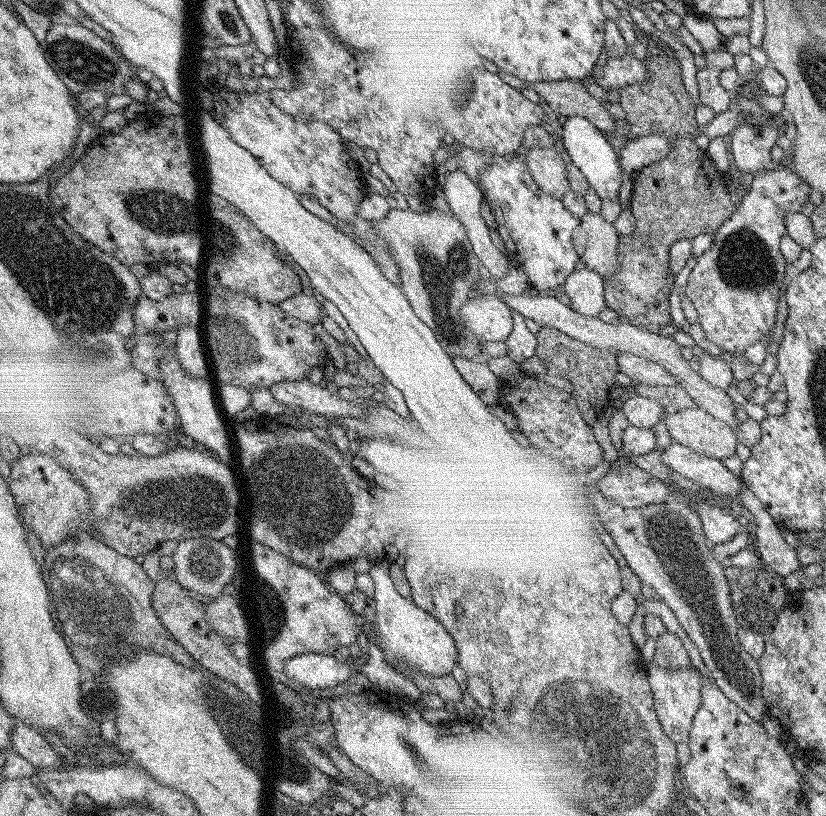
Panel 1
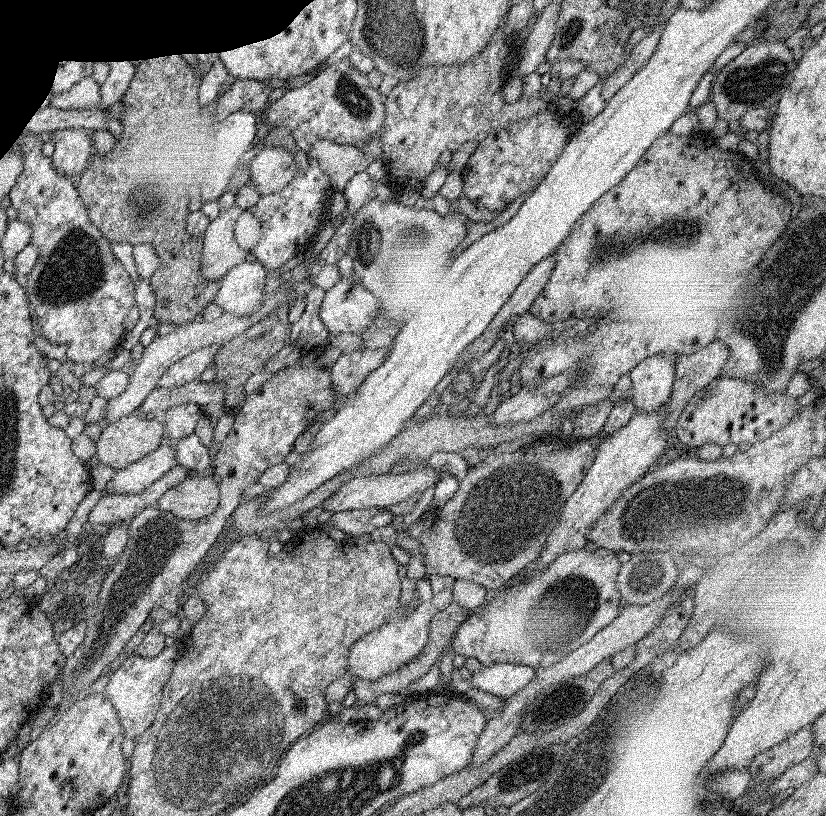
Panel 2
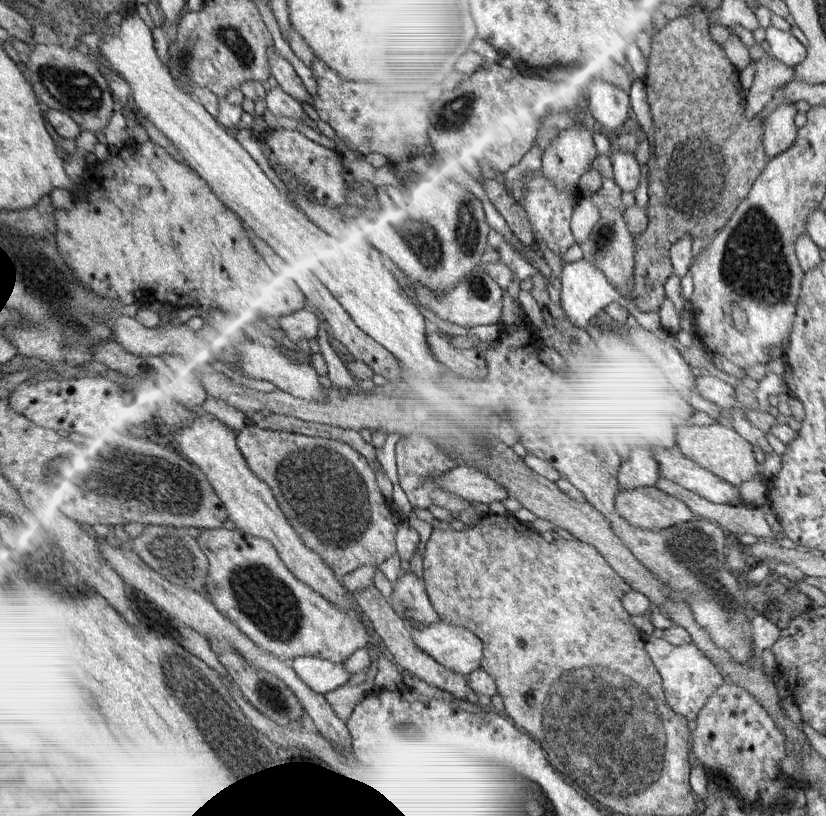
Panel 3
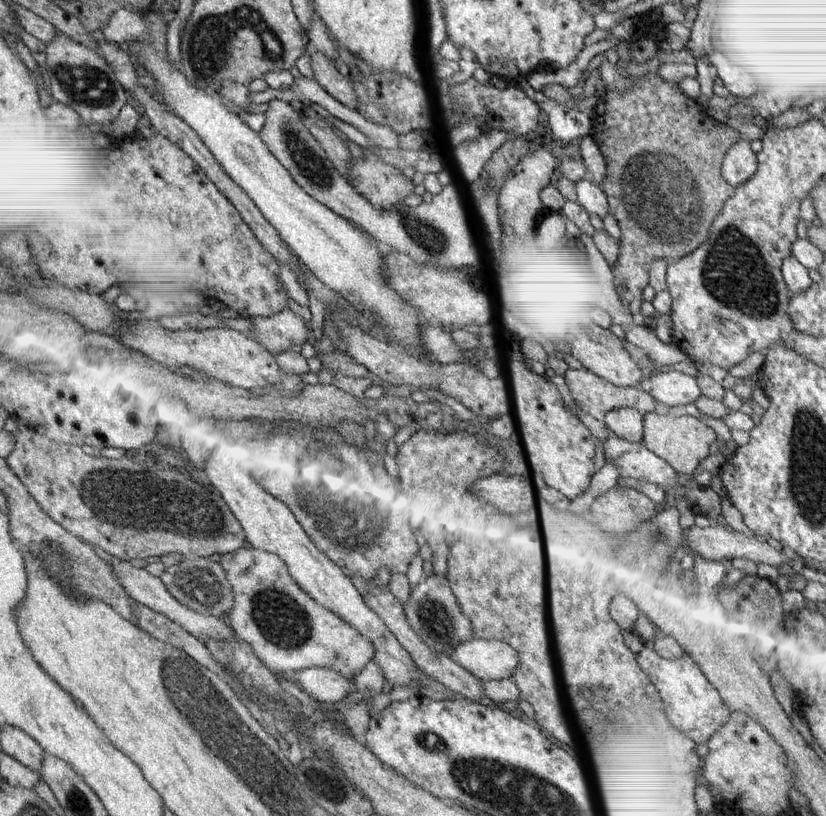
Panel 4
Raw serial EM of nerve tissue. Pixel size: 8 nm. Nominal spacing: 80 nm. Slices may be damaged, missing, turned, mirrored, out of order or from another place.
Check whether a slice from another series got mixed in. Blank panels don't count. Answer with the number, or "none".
none

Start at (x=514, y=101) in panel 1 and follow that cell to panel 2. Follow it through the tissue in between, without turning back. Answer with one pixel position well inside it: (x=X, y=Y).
(x=338, y=105)

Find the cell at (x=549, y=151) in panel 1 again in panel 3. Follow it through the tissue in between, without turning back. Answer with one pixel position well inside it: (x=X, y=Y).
(x=566, y=161)

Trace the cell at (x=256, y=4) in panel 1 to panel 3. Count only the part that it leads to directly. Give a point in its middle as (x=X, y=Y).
(x=283, y=71)

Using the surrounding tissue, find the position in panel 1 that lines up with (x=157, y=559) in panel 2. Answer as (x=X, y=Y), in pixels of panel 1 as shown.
(x=670, y=552)

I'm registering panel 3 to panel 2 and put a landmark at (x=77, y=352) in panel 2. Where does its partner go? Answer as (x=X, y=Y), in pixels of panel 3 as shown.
(x=752, y=352)

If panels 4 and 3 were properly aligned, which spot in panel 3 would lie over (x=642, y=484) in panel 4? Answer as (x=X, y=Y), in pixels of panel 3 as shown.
(x=680, y=493)

